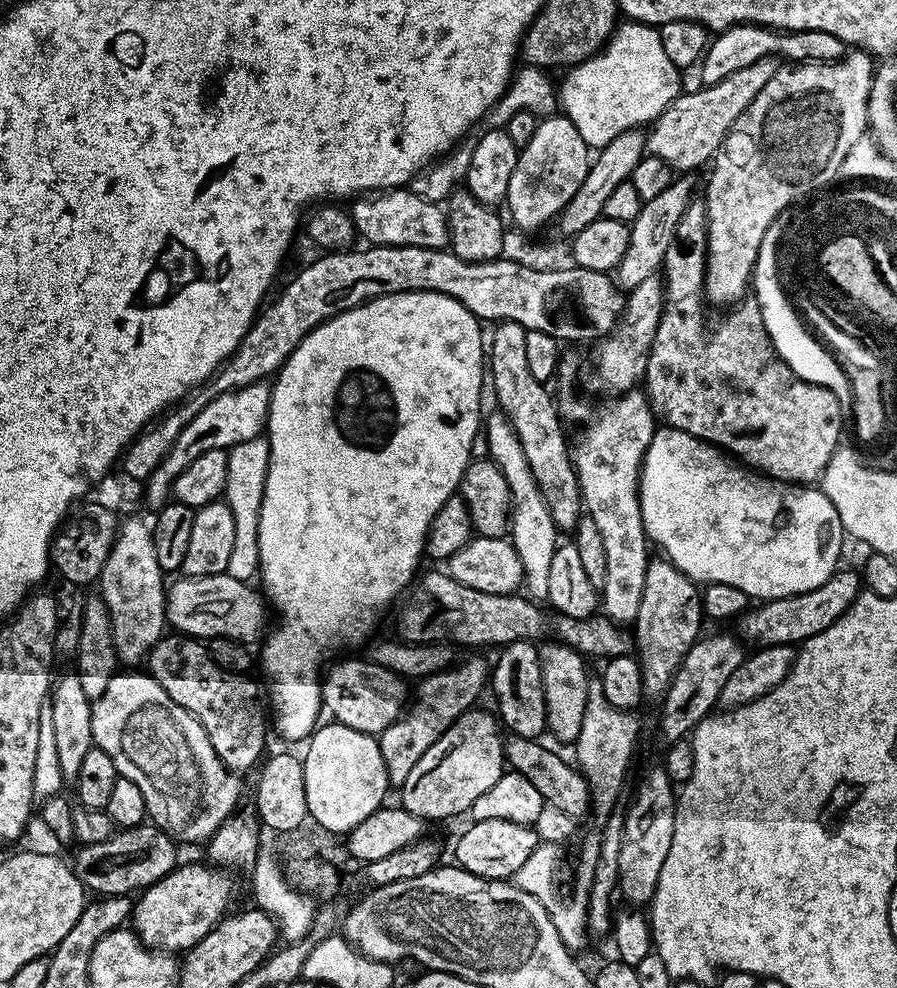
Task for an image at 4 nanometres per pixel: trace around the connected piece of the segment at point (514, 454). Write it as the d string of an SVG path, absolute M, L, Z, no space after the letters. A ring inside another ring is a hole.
M496 414L492 421L487 421L486 437L489 442L489 457L495 460L502 474L507 478L512 491L512 515L510 517L510 539L524 571L523 587L533 601L544 602L548 598L550 586L550 558L554 558L558 547L558 529L548 512L540 487L532 477L526 454L516 437L516 431L503 415Z

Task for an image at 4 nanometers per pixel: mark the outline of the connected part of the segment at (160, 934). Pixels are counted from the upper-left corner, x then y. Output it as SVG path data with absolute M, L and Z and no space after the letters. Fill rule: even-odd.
M184 864L173 867L166 878L154 882L135 897L130 917L131 931L149 950L183 954L224 919L229 911L228 899L232 884L220 872L211 872L204 864Z

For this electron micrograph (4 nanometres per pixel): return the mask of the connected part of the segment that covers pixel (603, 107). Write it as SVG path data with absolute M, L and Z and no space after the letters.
M621 23L601 51L569 72L564 85L559 85L558 104L592 150L606 147L618 134L639 129L646 120L653 121L682 92L681 69L666 58L659 31L647 24Z

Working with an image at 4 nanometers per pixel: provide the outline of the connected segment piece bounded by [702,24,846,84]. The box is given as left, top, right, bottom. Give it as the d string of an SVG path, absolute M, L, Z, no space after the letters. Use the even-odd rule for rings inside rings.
M738 24L719 33L709 43L703 57L705 81L717 84L722 78L734 74L734 70L742 70L742 66L750 66L758 62L758 58L767 56L789 56L792 62L840 62L845 59L844 41L834 38L834 34L825 32L781 32L771 28L762 28L755 24Z

